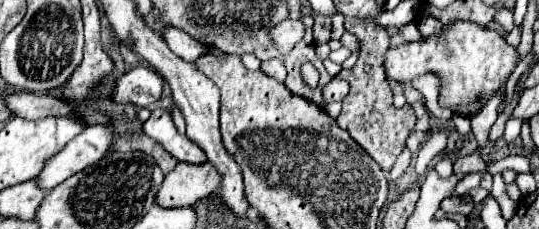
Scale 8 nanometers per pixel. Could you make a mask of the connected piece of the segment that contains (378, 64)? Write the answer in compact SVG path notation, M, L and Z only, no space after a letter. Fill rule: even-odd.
M345 19L345 31L353 33L361 41L361 53L353 69L343 69L337 77L349 81L351 91L343 99L343 111L337 117L337 125L345 129L377 163L389 173L399 153L405 149L405 139L415 127L415 111L411 105L401 109L393 107L393 93L383 73L383 57L389 47L389 33L379 23L367 19Z

